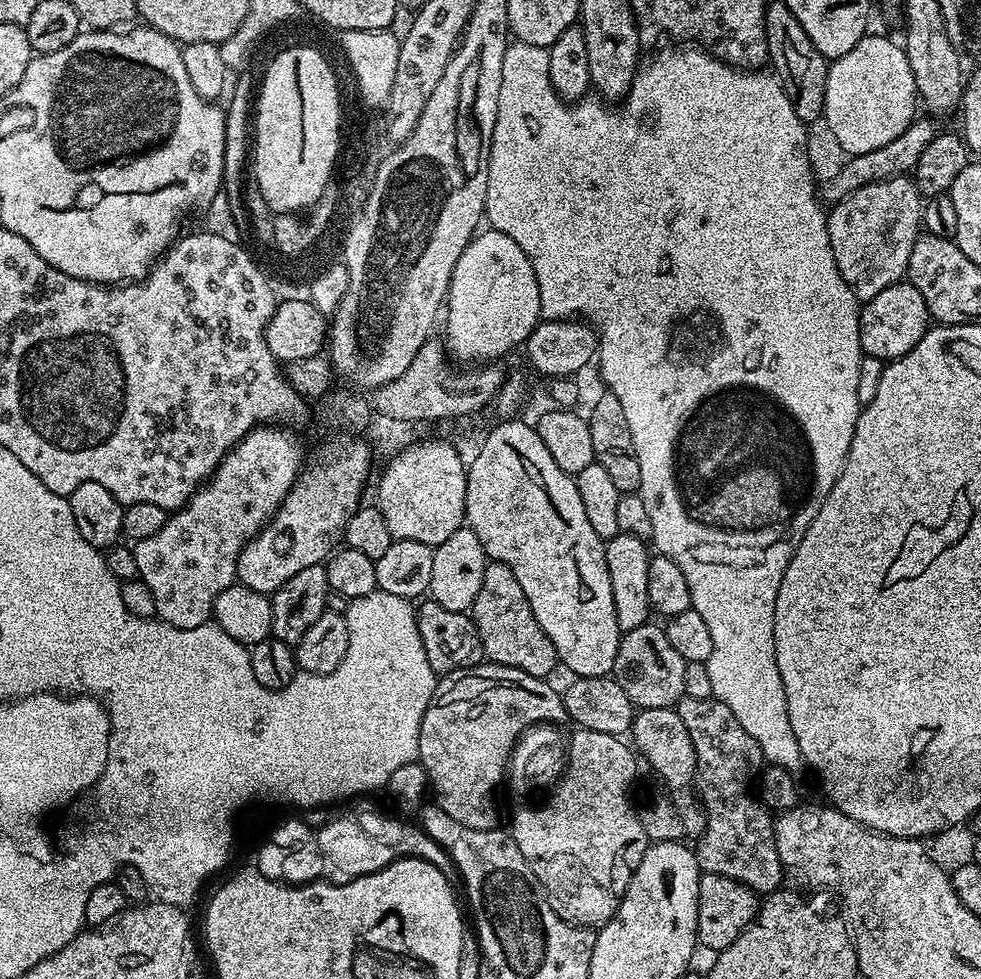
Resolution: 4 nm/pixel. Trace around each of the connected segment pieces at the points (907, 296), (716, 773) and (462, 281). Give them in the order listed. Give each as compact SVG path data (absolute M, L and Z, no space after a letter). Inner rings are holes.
M901 282L886 286L882 294L874 294L860 310L860 346L863 355L891 362L906 354L928 333L928 307L913 284Z
M683 695L674 707L694 746L694 788L698 800L700 796L704 803L704 833L700 841L694 844L701 873L734 878L734 882L742 882L757 894L777 891L784 880L784 871L772 837L773 821L764 817L766 812L757 793L751 792L752 783L755 785L761 779L766 764L758 742L754 742L754 738L742 730L742 722L734 718L730 706L715 696L690 698Z
M495 230L487 231L473 236L472 241L462 250L452 271L446 297L447 351L460 360L472 360L468 362L499 361L496 359L506 355L511 348L519 349L542 320L538 278L534 274L534 266L530 266L530 258L526 258L522 246L518 246L514 238Z

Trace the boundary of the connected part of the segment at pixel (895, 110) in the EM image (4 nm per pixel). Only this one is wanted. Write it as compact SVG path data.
M866 34L849 53L831 61L822 118L845 154L870 153L896 140L914 121L916 108L918 110L916 79L897 41Z

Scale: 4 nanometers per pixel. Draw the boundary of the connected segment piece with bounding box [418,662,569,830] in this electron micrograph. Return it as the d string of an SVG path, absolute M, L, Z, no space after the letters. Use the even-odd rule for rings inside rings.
M481 662L475 664L473 668L447 673L446 680L449 680L452 685L450 685L449 688L441 687L439 691L437 691L432 701L428 703L428 709L422 718L420 737L418 738L418 746L420 747L418 763L426 770L430 792L434 797L435 803L439 804L442 810L446 810L446 814L450 814L450 818L454 818L454 822L458 822L470 830L492 830L497 827L496 804L492 801L492 795L495 794L496 787L500 784L500 779L502 779L503 776L505 778L506 773L509 771L512 752L515 750L516 744L519 743L521 736L533 726L540 726L545 722L556 722L552 720L567 721L569 719L567 708L564 705L561 693L559 691L556 693L555 690L548 685L549 681L547 679L535 676L534 674L526 674L522 670L514 670L510 666Z

